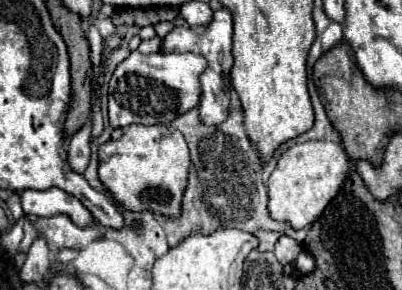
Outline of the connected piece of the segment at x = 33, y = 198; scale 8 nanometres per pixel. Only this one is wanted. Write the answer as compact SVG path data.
M51 187L45 191L33 191L33 189L25 189L19 193L21 197L21 205L25 215L59 215L65 213L73 219L73 223L77 223L79 227L85 227L85 223L93 223L93 215L89 215L89 211L83 207L83 203L69 195L67 191L59 189L59 187Z

